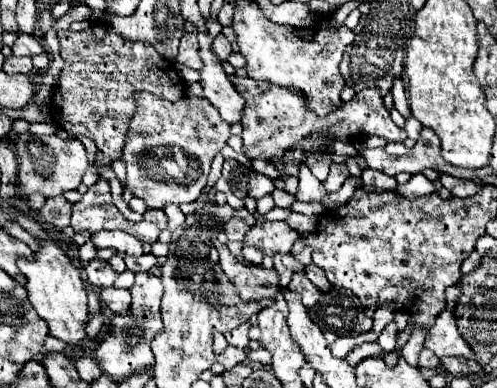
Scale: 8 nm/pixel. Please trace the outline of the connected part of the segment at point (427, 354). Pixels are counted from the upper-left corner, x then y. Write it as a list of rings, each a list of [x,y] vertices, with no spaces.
[[[422,349],[422,353],[420,353],[420,363],[418,363],[420,367],[440,367],[440,359],[430,351],[430,349]]]

